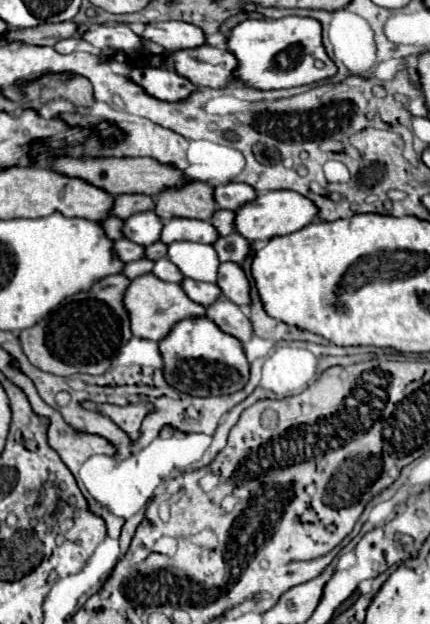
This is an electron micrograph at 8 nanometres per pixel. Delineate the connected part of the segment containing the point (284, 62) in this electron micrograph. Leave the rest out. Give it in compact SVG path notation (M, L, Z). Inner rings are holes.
M286 16L280 20L244 20L228 36L228 50L234 52L240 62L234 76L260 90L314 84L336 74L336 64L322 44L322 24L316 18ZM318 60L324 62L326 68L316 68Z

